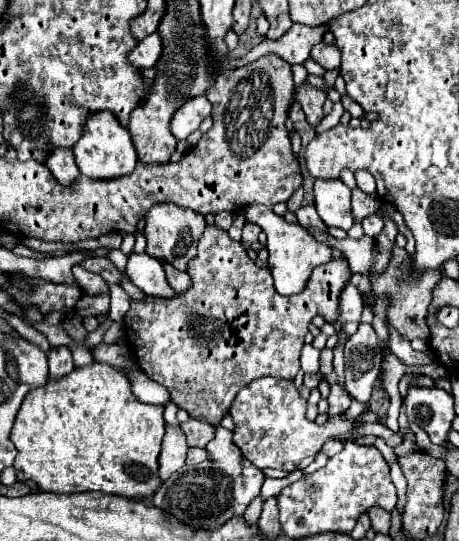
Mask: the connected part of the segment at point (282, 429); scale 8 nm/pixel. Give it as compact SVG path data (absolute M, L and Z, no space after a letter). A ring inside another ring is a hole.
M272 376L258 378L238 392L238 396L230 408L230 416L236 424L232 442L236 442L240 452L260 470L280 468L286 472L296 470L304 458L316 456L328 438L340 436L346 432L352 432L354 438L366 436L366 434L382 436L390 446L398 444L396 442L398 434L390 432L388 428L384 428L378 422L362 424L360 428L352 428L352 424L342 420L342 416L332 416L332 418L328 418L326 424L318 426L318 424L306 420L304 414L306 414L306 402L298 394L298 388L294 386L292 380L280 380L280 378L272 378ZM390 438L396 438L396 440L390 442Z

